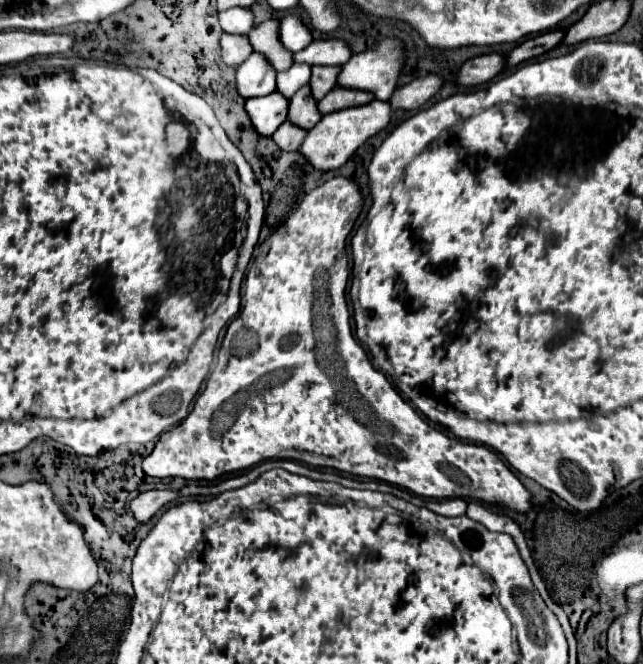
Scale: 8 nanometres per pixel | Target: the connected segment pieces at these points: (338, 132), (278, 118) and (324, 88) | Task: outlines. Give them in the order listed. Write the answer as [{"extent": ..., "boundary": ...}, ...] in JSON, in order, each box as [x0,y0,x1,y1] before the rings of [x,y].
[{"extent":[301,99,391,171],"boundary":[[[375,99],[367,105],[327,113],[321,117],[321,121],[313,129],[309,129],[309,133],[301,145],[301,153],[309,159],[309,163],[315,169],[321,169],[321,171],[339,169],[369,137],[383,131],[389,125],[389,121],[391,121],[391,103],[379,101],[379,99]]]},{"extent":[245,91,289,135],"boundary":[[[273,91],[265,97],[253,97],[245,101],[245,111],[253,121],[253,127],[259,135],[273,135],[273,131],[287,119],[289,99],[279,91]]]},{"extent":[311,65,341,101],"boundary":[[[315,65],[313,67],[313,75],[311,75],[311,91],[313,97],[319,101],[327,95],[327,91],[331,91],[337,85],[337,77],[339,77],[341,67],[325,67],[325,65]]]}]

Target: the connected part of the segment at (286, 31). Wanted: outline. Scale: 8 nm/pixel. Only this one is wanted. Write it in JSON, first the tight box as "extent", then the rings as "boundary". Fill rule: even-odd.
{"extent":[279,13,313,53],"boundary":[[[295,13],[285,15],[285,17],[281,19],[279,35],[281,35],[281,43],[283,43],[289,51],[293,51],[293,53],[305,49],[305,47],[313,41],[311,29],[309,29],[309,27],[301,21],[301,17],[295,15]]]}

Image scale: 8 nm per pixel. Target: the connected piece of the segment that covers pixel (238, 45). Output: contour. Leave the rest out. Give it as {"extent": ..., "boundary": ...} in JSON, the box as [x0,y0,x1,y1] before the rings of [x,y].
{"extent":[221,33,253,67],"boundary":[[[223,33],[223,37],[221,37],[221,53],[223,53],[223,61],[227,65],[237,67],[253,53],[253,45],[249,43],[247,35]]]}

